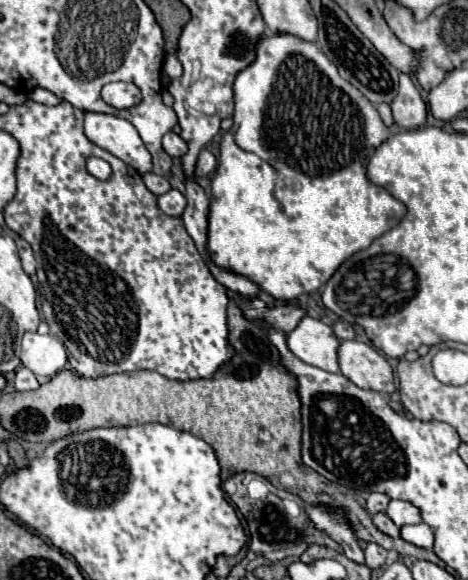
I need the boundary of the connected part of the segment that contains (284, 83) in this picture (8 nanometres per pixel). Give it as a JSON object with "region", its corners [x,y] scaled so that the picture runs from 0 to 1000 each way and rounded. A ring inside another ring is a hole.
{"region":[[[592,55],[579,62],[562,59],[545,79],[545,103],[506,128],[498,159],[502,159],[498,217],[489,228],[476,231],[468,290],[464,290],[459,303],[451,307],[451,338],[459,345],[451,345],[451,355],[447,355],[442,434],[459,459],[532,479],[541,490],[553,493],[553,500],[562,507],[575,507],[588,517],[618,521],[618,517],[639,514],[643,507],[682,500],[712,476],[712,469],[729,459],[729,452],[737,452],[759,434],[788,428],[801,410],[810,410],[814,403],[823,403],[827,397],[848,390],[848,383],[865,369],[865,355],[853,345],[844,345],[823,324],[793,317],[780,303],[788,269],[801,262],[801,255],[814,245],[823,245],[831,238],[831,221],[814,210],[801,183],[759,148],[746,148],[746,141],[737,141],[737,134],[724,131],[720,114],[712,114],[712,107],[703,107],[703,100],[694,100],[694,93],[686,93],[686,86],[673,72],[652,72],[626,59],[605,59],[605,55]]]}

